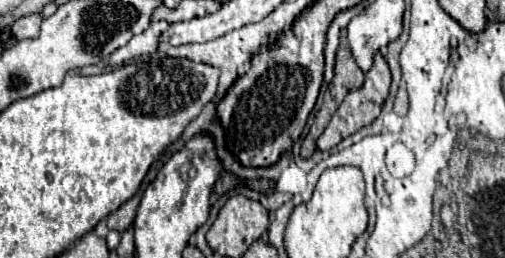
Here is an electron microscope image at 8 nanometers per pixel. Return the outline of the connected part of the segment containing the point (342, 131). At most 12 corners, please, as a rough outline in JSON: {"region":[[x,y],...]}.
{"region":[[380,53],[318,137],[330,151],[378,117],[390,89]]}

